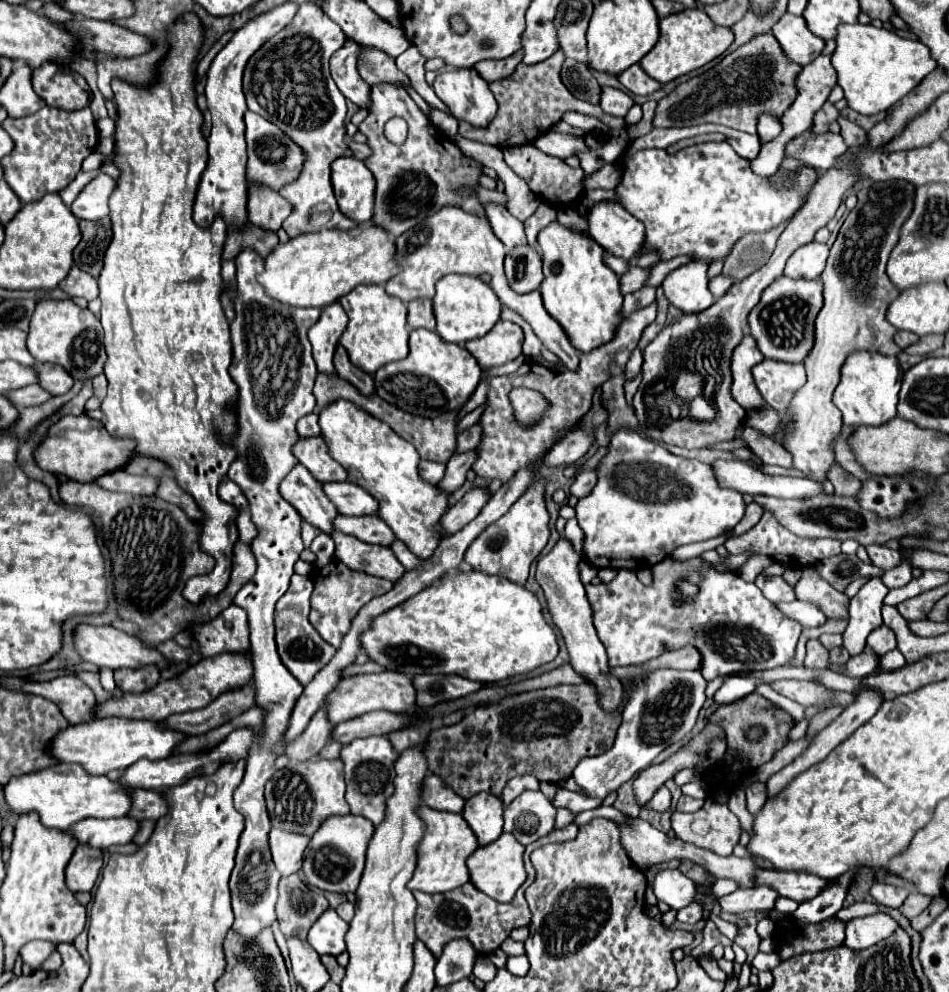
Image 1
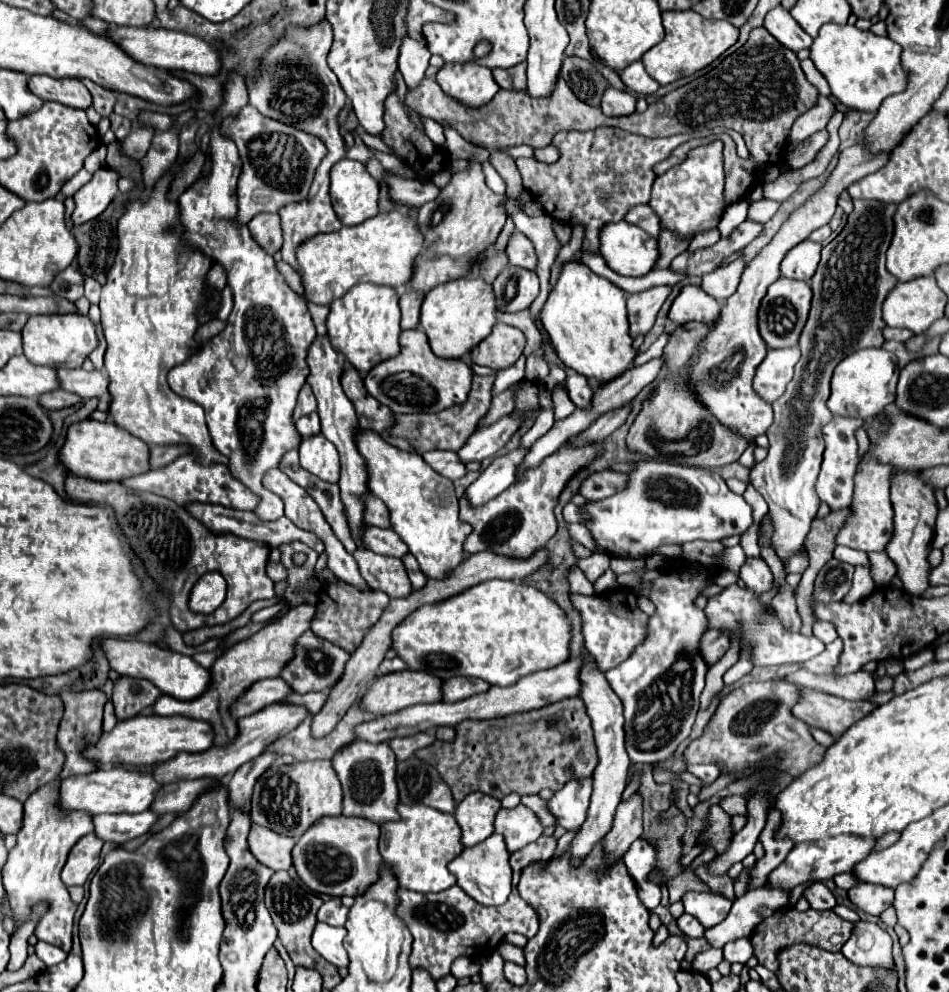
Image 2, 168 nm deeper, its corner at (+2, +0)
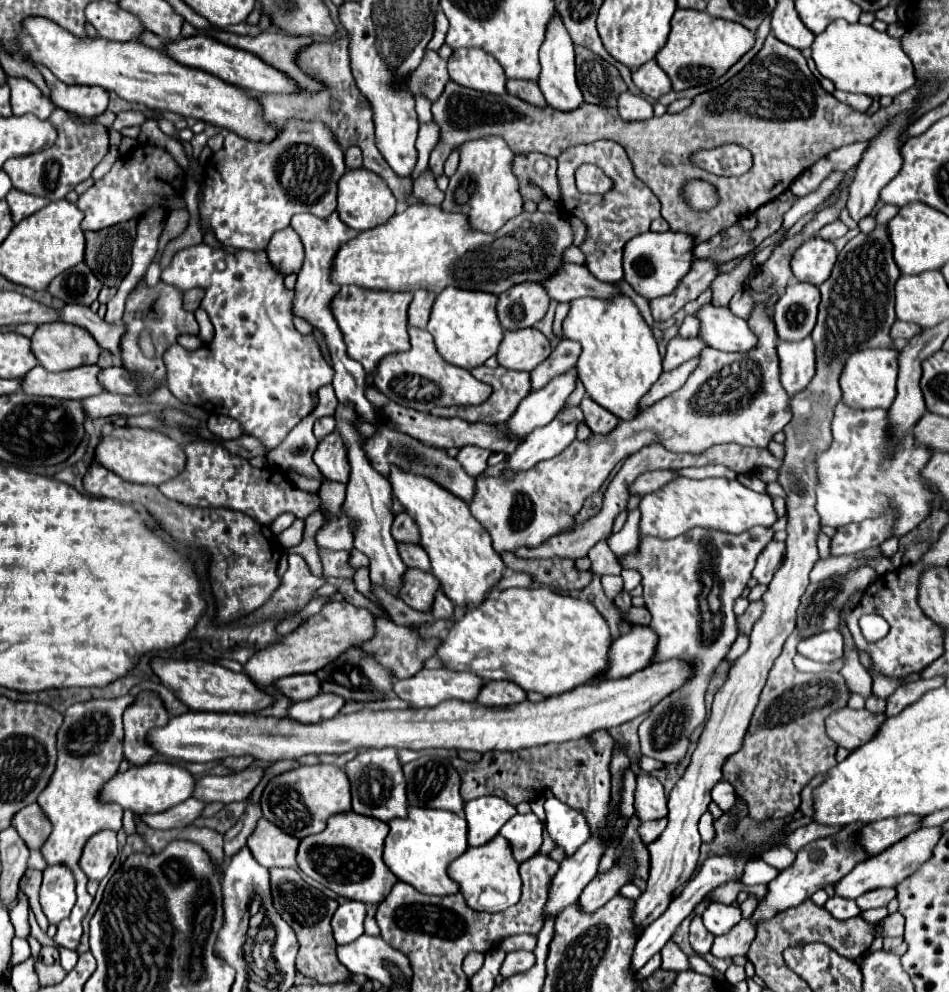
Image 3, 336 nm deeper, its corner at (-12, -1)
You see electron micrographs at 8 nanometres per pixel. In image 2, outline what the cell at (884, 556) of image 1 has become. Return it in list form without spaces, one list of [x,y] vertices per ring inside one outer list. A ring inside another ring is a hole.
[[[870,454],[864,456],[864,460],[858,466],[856,478],[854,478],[854,500],[852,500],[852,516],[848,518],[846,526],[840,530],[836,544],[862,550],[866,554],[870,552],[884,552],[886,544],[890,542],[890,536],[894,534],[894,522],[892,522],[892,502],[890,502],[890,466],[878,466]]]

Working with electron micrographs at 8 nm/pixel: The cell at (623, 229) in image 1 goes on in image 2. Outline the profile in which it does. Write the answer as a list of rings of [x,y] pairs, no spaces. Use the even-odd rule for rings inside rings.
[[[626,220],[608,222],[600,230],[600,254],[614,272],[644,276],[658,258],[658,244],[642,228]]]

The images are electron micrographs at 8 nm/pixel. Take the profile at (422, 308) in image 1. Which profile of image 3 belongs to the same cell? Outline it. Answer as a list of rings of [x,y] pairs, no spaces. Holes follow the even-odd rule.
[[[418,289],[414,293],[414,299],[412,299],[410,307],[408,307],[408,325],[410,327],[420,327],[420,329],[426,327],[434,299],[436,299],[436,295],[432,291]]]

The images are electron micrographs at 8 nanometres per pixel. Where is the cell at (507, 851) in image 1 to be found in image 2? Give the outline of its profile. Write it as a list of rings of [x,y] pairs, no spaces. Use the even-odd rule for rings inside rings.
[[[492,834],[488,840],[464,848],[462,854],[458,854],[450,864],[450,872],[456,874],[458,886],[470,894],[476,902],[484,906],[498,906],[508,900],[510,894],[510,884],[512,884],[512,868],[510,868],[510,852],[506,848],[506,842],[500,834]]]

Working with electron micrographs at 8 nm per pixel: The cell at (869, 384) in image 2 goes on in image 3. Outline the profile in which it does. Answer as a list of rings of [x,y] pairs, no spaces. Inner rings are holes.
[[[878,347],[878,349],[862,349],[852,353],[842,369],[840,375],[840,389],[842,389],[842,401],[856,409],[888,409],[894,403],[896,397],[896,349],[890,347]]]

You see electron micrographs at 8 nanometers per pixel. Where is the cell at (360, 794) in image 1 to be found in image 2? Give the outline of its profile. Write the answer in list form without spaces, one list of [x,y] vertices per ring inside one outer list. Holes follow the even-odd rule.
[[[354,740],[334,754],[332,766],[344,790],[344,810],[342,810],[344,816],[360,816],[376,824],[384,824],[384,822],[398,818],[398,812],[396,812],[396,804],[398,804],[396,756],[386,742],[372,744],[366,740]]]

